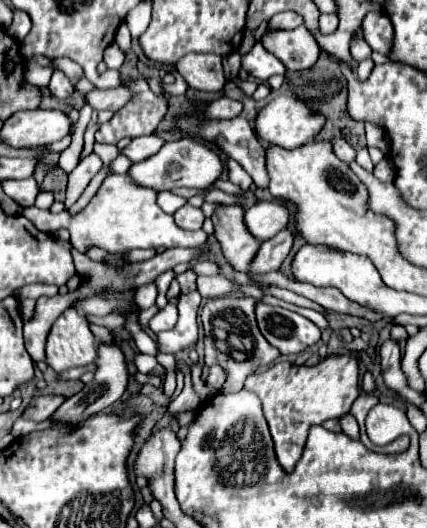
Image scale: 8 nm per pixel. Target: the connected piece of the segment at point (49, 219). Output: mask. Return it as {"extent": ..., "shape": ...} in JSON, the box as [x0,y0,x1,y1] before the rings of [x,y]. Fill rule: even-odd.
{"extent":[22,174,208,270],"shape":[[[110,174],[104,178],[100,190],[96,196],[88,202],[86,208],[82,208],[76,214],[70,214],[70,210],[62,210],[54,214],[52,210],[42,210],[36,206],[28,206],[22,210],[22,214],[42,232],[54,234],[60,228],[66,228],[70,232],[72,242],[84,242],[82,250],[86,246],[98,246],[108,252],[104,264],[110,268],[120,270],[126,262],[124,256],[128,250],[134,248],[194,248],[206,242],[208,234],[204,230],[184,230],[180,228],[170,214],[158,208],[156,204],[156,190],[136,186],[126,174]]]}

